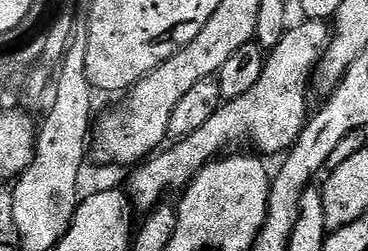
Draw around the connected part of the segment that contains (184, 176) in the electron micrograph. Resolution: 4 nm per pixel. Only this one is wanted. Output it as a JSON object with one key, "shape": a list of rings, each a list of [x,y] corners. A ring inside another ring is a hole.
{"shape":[[[311,19],[301,22],[301,25],[293,24],[285,28],[280,42],[267,54],[262,79],[258,79],[258,83],[246,91],[246,95],[224,101],[220,110],[199,131],[194,131],[194,135],[169,144],[163,151],[149,156],[131,170],[132,178],[128,181],[126,192],[137,210],[151,211],[165,200],[164,193],[171,189],[180,191],[191,185],[202,167],[215,161],[227,150],[224,148],[235,141],[244,141],[249,137],[256,144],[255,152],[260,155],[287,154],[310,116],[308,89],[310,93],[316,64],[320,62],[320,56],[330,40],[330,29],[325,22]]]}

